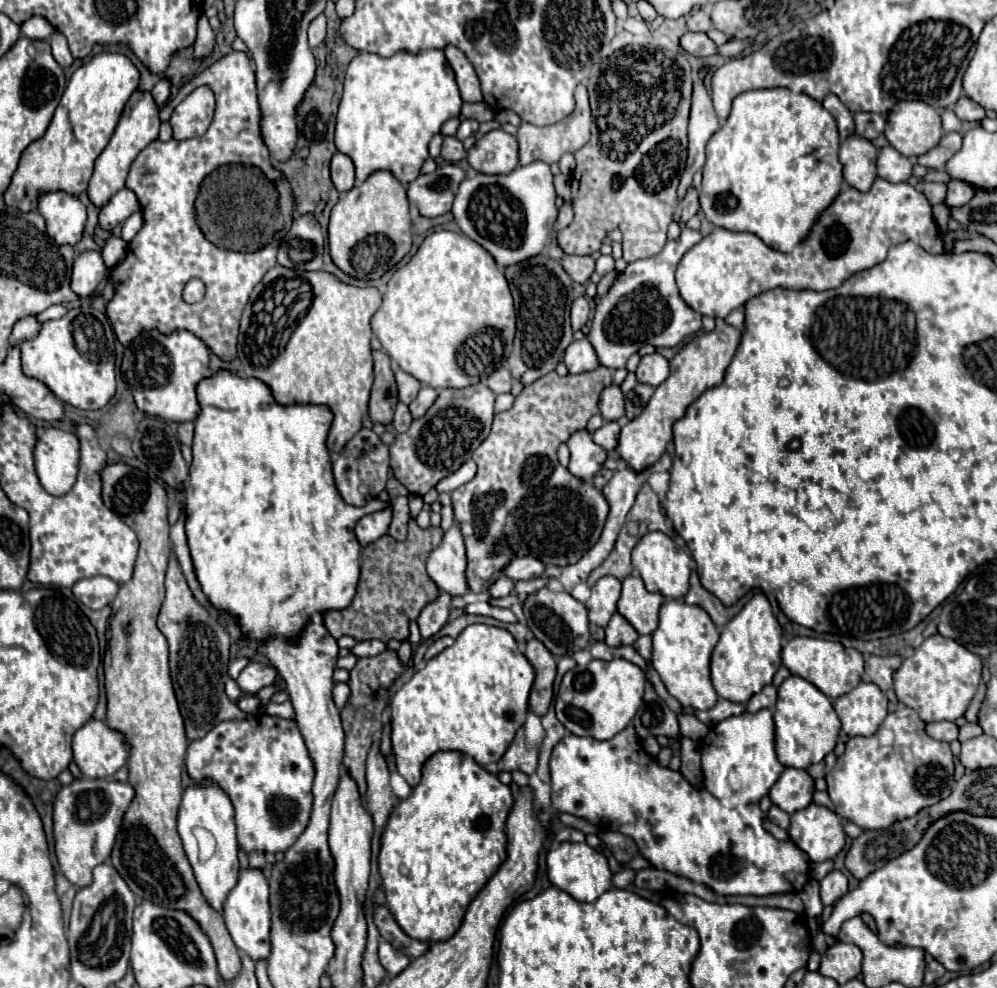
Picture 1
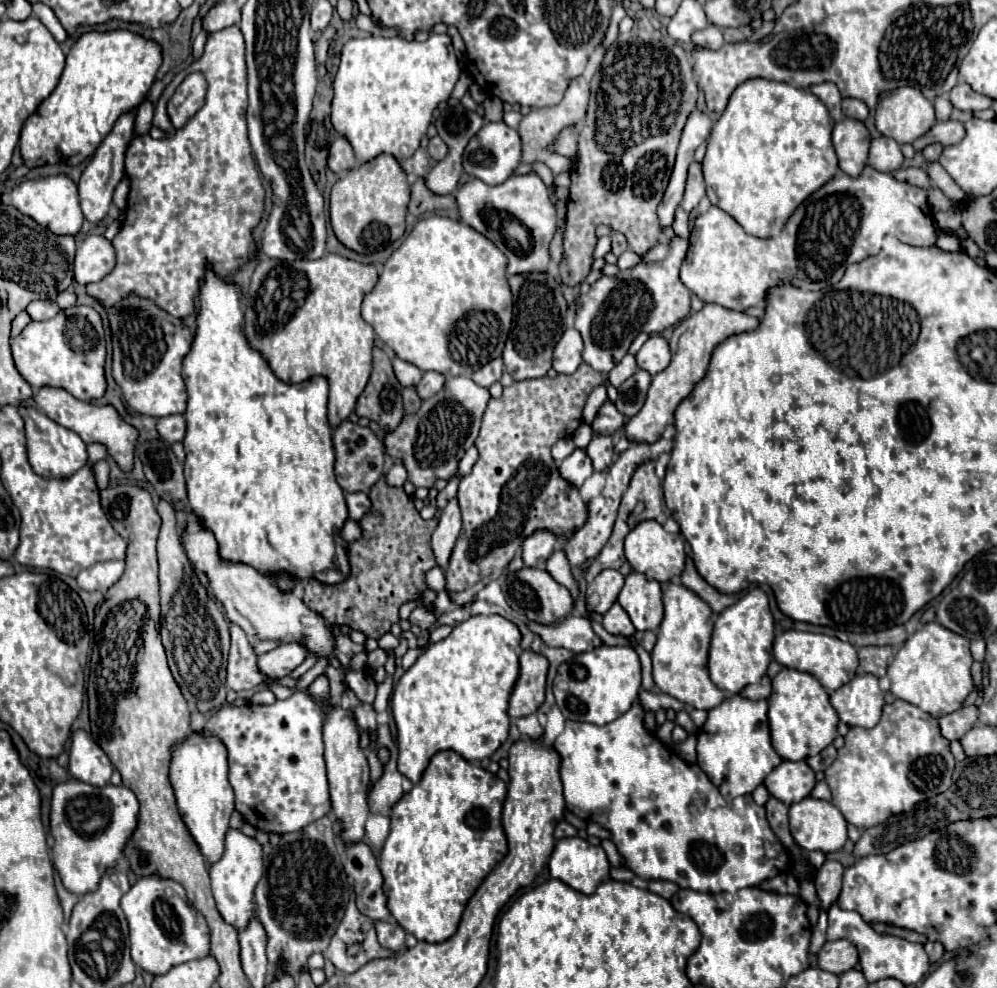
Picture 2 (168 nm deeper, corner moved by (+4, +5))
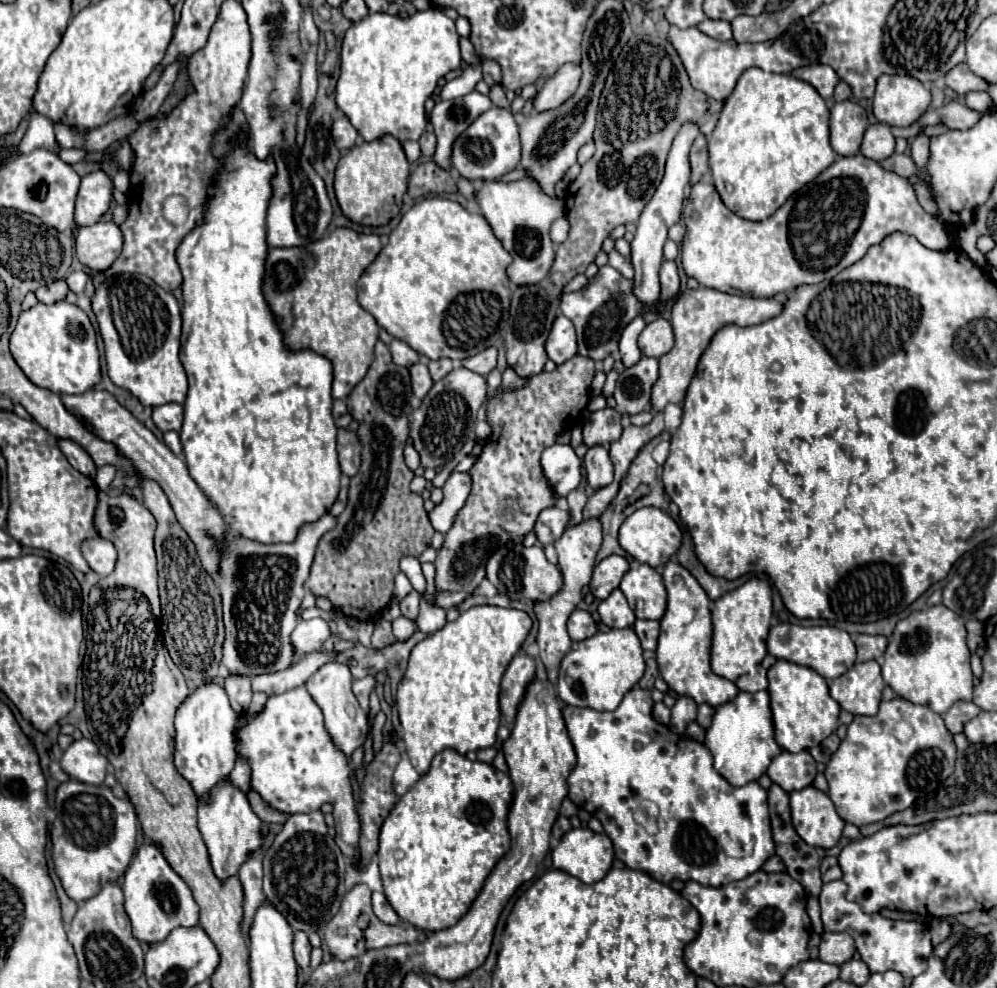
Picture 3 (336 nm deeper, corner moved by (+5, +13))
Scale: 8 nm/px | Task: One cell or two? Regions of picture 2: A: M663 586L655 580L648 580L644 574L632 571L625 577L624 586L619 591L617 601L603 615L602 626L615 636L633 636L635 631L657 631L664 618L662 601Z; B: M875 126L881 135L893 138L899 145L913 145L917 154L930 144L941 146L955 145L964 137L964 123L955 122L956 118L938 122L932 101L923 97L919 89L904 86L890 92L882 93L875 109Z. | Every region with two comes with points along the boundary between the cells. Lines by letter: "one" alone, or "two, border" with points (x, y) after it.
A: two, border (615, 601), (626, 613), (636, 630)
B: two, border (937, 122), (924, 133), (911, 144)

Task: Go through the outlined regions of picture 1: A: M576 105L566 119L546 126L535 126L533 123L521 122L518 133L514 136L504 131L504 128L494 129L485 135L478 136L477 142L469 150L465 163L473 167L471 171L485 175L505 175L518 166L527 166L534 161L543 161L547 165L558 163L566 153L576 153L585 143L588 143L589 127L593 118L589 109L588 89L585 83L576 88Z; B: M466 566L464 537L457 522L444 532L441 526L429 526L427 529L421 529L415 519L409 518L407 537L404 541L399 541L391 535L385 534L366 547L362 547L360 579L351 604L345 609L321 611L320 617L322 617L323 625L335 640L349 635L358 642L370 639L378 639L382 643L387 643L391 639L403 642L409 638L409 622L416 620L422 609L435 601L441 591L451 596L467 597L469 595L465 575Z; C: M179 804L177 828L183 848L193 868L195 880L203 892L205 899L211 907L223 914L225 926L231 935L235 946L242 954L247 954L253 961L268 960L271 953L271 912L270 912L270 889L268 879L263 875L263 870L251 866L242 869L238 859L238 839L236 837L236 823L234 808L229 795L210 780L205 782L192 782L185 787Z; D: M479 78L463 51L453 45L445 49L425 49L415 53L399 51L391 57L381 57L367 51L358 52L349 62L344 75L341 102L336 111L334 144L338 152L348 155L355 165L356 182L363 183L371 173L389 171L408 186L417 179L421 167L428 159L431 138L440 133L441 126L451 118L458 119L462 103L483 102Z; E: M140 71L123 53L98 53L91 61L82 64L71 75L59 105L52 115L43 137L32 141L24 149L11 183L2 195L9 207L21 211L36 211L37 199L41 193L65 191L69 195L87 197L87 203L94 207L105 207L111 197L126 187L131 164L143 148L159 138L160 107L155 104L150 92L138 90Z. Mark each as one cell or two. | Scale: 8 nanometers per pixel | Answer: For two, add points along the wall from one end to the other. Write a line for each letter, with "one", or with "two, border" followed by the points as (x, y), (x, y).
A: two, border (516, 136), (518, 151), (518, 165)
B: two, border (444, 532), (440, 542), (428, 555), (425, 563), (426, 573), (440, 591)
C: two, border (241, 869), (238, 871), (236, 883), (224, 898), (222, 911)
D: two, border (444, 49), (442, 51), (454, 73), (460, 97), (464, 101)
E: two, border (137, 90), (124, 104), (114, 131), (94, 159), (85, 194)

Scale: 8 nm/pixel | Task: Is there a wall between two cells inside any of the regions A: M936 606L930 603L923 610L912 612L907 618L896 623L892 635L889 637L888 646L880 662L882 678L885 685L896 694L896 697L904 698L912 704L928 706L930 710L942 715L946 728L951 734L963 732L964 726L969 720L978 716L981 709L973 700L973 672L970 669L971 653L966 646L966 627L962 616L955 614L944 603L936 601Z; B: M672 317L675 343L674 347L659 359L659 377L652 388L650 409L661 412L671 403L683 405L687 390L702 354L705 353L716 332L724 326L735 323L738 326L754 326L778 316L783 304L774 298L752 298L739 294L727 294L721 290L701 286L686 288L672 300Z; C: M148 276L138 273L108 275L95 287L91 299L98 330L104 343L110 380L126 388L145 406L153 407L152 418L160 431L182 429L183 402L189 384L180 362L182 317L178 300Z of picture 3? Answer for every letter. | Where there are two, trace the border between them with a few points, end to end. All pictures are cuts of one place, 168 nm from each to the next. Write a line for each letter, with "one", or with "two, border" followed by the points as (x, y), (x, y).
A: two, border (970, 701), (958, 700), (942, 715)
B: one
C: two, border (182, 405), (169, 401), (153, 407)

